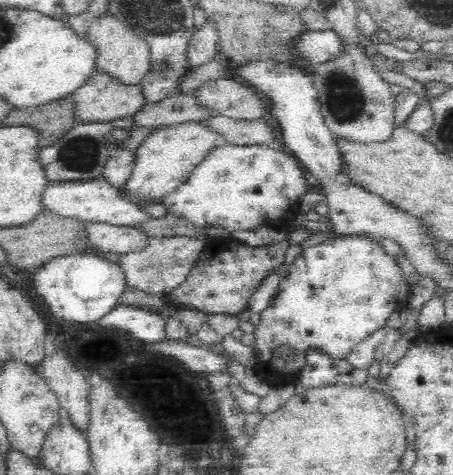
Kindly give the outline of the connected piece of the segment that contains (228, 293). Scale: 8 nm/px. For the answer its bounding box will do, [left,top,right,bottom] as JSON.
[119,237,290,316]

